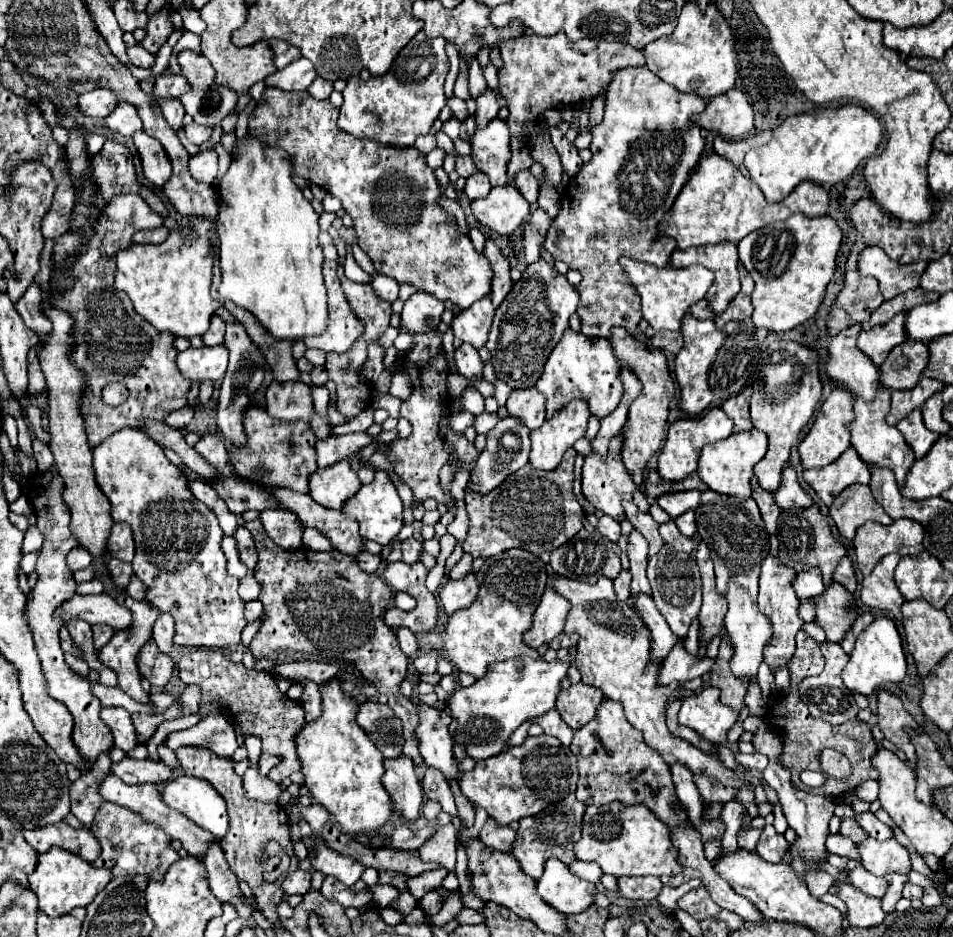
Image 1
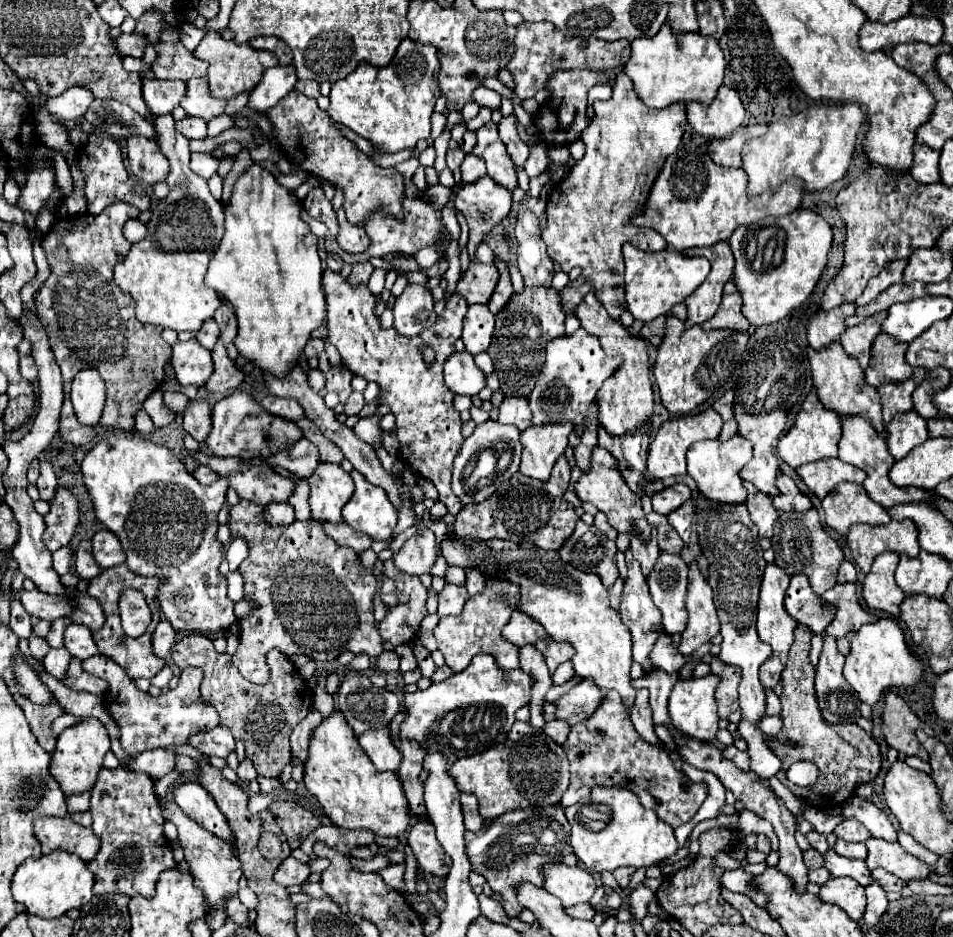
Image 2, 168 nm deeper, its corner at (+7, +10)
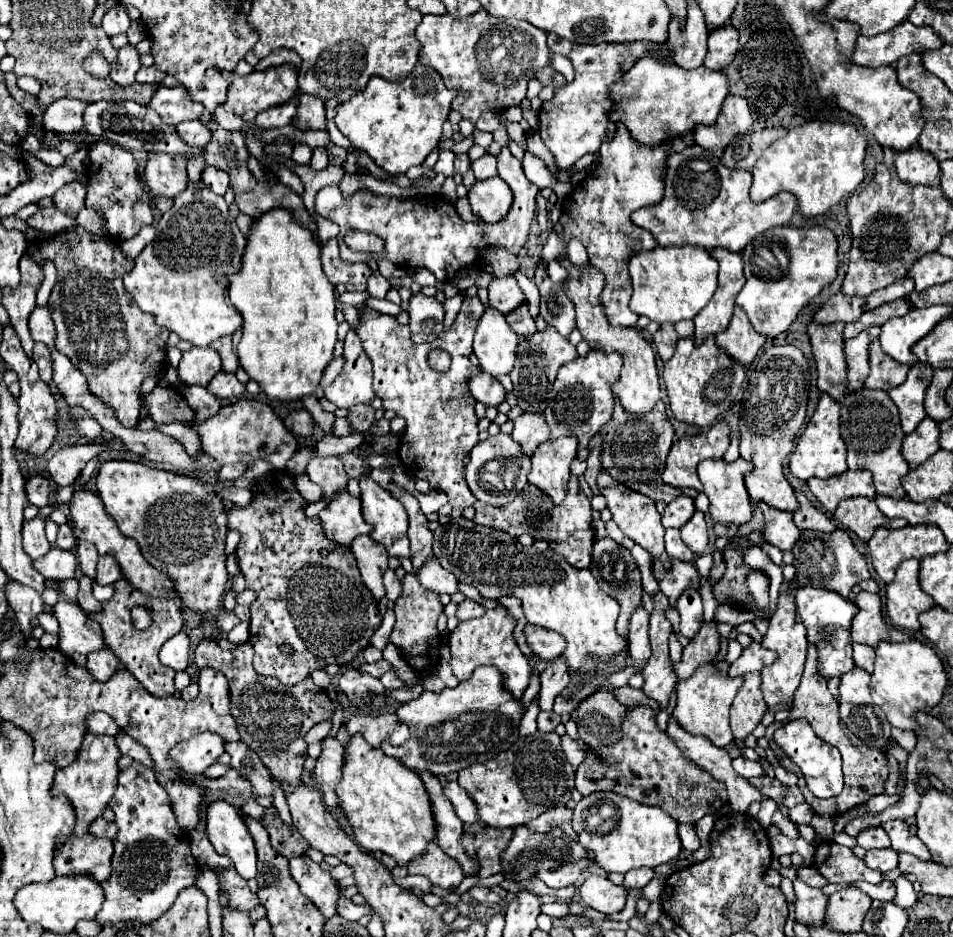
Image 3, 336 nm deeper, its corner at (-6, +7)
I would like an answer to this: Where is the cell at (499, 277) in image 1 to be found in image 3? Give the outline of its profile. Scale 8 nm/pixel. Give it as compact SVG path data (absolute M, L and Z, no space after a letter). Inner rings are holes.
M528 304L518 306L512 314L506 316L506 320L508 320L510 328L512 328L518 336L522 336L522 338L532 338L532 334L536 332L536 324L534 324L534 320L532 320L532 316L530 316L530 312L528 312Z

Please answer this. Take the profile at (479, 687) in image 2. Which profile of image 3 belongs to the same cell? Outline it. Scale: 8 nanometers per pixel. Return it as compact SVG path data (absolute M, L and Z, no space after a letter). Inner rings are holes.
M480 666L480 668L474 670L470 680L460 682L456 688L446 688L440 694L422 692L416 700L404 702L396 710L396 716L398 716L398 722L402 722L402 724L406 724L410 728L412 736L400 746L392 746L388 740L384 740L380 744L384 754L402 760L408 768L412 768L416 772L432 772L434 776L438 776L438 774L446 776L450 772L462 770L468 764L488 762L496 754L508 750L518 740L518 726L520 726L520 718L522 718L522 704L512 700L510 692L504 690L502 676L500 676L500 672L496 668Z

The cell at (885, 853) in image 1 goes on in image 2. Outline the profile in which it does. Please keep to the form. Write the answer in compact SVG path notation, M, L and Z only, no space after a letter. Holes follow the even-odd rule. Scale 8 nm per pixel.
M869 837L865 841L867 845L867 867L873 871L877 867L887 869L889 873L895 873L903 881L909 879L925 879L931 869L925 865L925 861L909 855L897 841L885 841L885 839L875 839Z

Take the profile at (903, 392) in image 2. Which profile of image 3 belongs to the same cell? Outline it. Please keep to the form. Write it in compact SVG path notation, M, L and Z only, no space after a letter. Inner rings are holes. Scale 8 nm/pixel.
M918 362L916 366L910 368L906 382L896 388L890 388L890 392L888 392L900 410L902 430L906 434L914 432L916 426L920 424L920 420L926 418L922 402L924 402L924 392L928 388L928 384L932 382L932 374L934 374L932 366Z

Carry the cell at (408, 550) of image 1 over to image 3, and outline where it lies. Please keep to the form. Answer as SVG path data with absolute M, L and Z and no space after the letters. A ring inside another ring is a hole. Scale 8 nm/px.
M432 556L424 566L422 570L418 572L418 580L422 586L426 586L428 590L434 590L438 594L454 594L458 592L458 580L452 572L444 570L440 566L440 562L436 562L436 558Z

